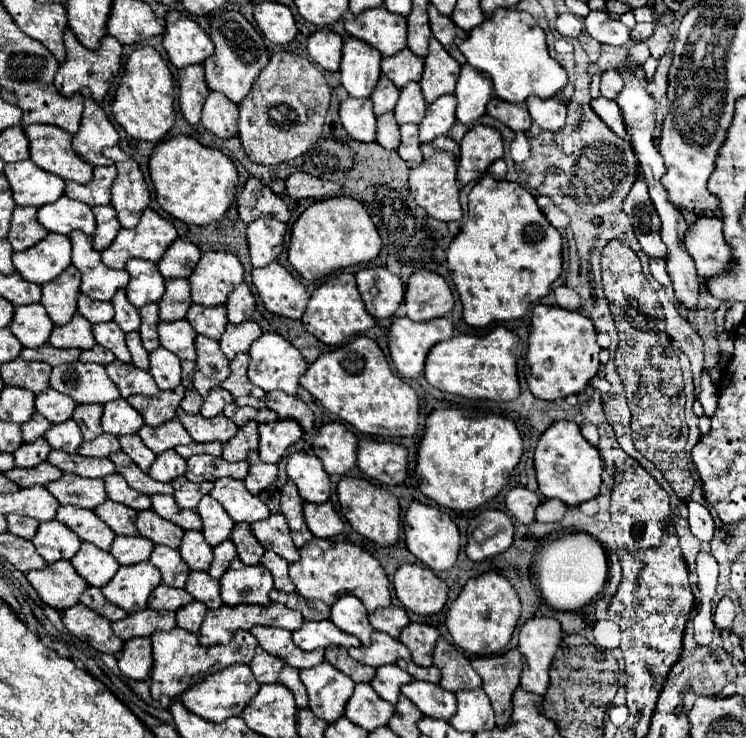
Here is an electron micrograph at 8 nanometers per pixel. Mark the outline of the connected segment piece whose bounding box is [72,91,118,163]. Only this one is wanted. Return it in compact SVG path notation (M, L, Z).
M90 91L80 93L84 95L84 113L80 129L72 135L72 149L90 163L94 157L100 155L104 147L112 147L118 143L118 131L100 109L100 105L90 97Z

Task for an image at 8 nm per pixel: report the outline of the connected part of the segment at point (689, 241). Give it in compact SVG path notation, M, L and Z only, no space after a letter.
M698 217L696 223L688 225L684 247L694 259L702 281L722 273L730 263L730 249L724 241L722 221L718 217Z

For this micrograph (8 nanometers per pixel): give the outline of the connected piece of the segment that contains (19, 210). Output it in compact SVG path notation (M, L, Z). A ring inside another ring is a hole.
M16 207L12 213L12 225L8 231L8 241L14 251L24 251L36 245L48 231L36 221L36 207Z

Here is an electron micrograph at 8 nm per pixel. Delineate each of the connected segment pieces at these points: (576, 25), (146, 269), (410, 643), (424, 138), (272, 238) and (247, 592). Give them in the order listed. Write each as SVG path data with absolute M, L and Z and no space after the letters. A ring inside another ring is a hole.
M562 13L556 19L556 31L562 37L578 37L582 33L582 23L576 21L576 17L572 13Z
M130 259L124 267L130 273L130 283L126 285L126 297L134 307L142 307L146 303L156 303L164 295L164 277L158 267L150 261Z
M410 623L400 633L400 641L410 649L414 663L420 667L432 665L432 649L438 637L440 633L436 627L422 625L422 623Z
M442 95L434 103L426 105L426 117L422 119L420 127L420 141L428 143L440 135L448 135L450 127L456 121L456 99L454 95Z
M262 217L252 221L246 229L250 259L254 267L266 267L276 261L282 251L282 239L286 235L286 225L274 217Z
M238 557L232 559L226 573L220 577L220 597L230 607L240 603L268 605L270 591L270 571L262 565L244 565Z

